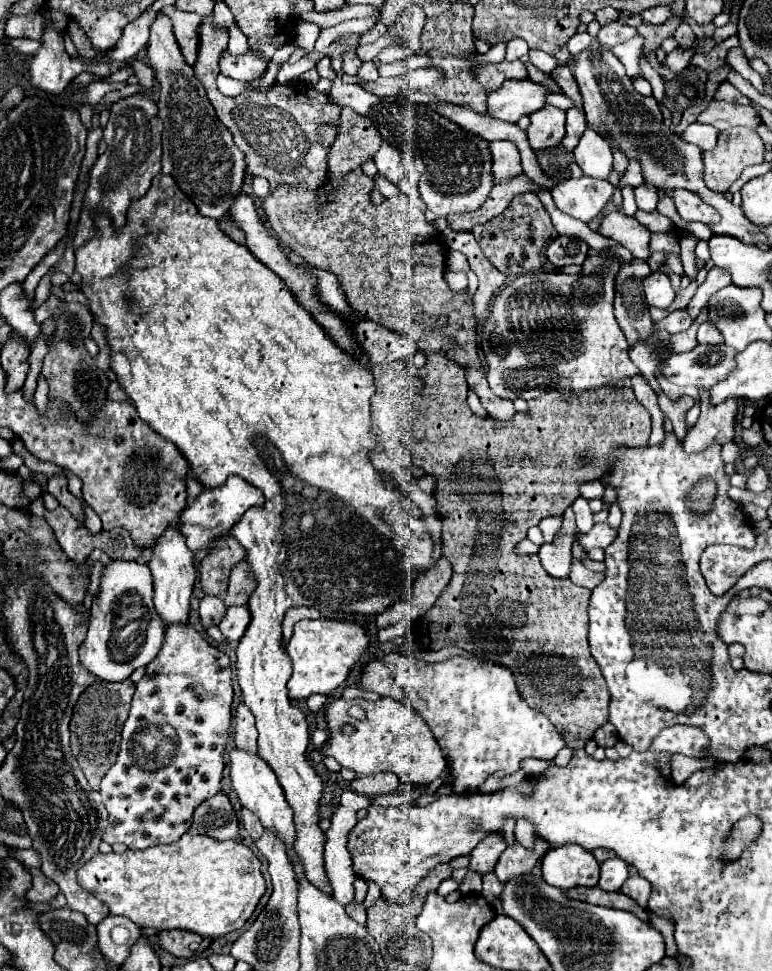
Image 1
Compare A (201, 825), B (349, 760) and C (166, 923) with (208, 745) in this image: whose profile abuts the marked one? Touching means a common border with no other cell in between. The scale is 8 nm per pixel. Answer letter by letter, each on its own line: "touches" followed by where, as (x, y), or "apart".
A: touches (198, 805)
B: apart
C: touches (159, 844)

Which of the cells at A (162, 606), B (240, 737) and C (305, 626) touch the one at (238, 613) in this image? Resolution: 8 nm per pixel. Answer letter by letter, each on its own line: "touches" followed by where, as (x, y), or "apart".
A: apart
B: apart
C: apart

